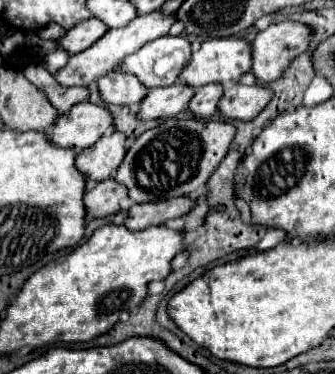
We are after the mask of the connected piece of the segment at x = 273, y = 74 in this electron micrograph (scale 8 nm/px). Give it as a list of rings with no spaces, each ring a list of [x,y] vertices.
[[[279,21],[257,33],[253,41],[251,73],[259,83],[277,81],[289,63],[307,51],[313,41],[313,31],[297,21]]]

